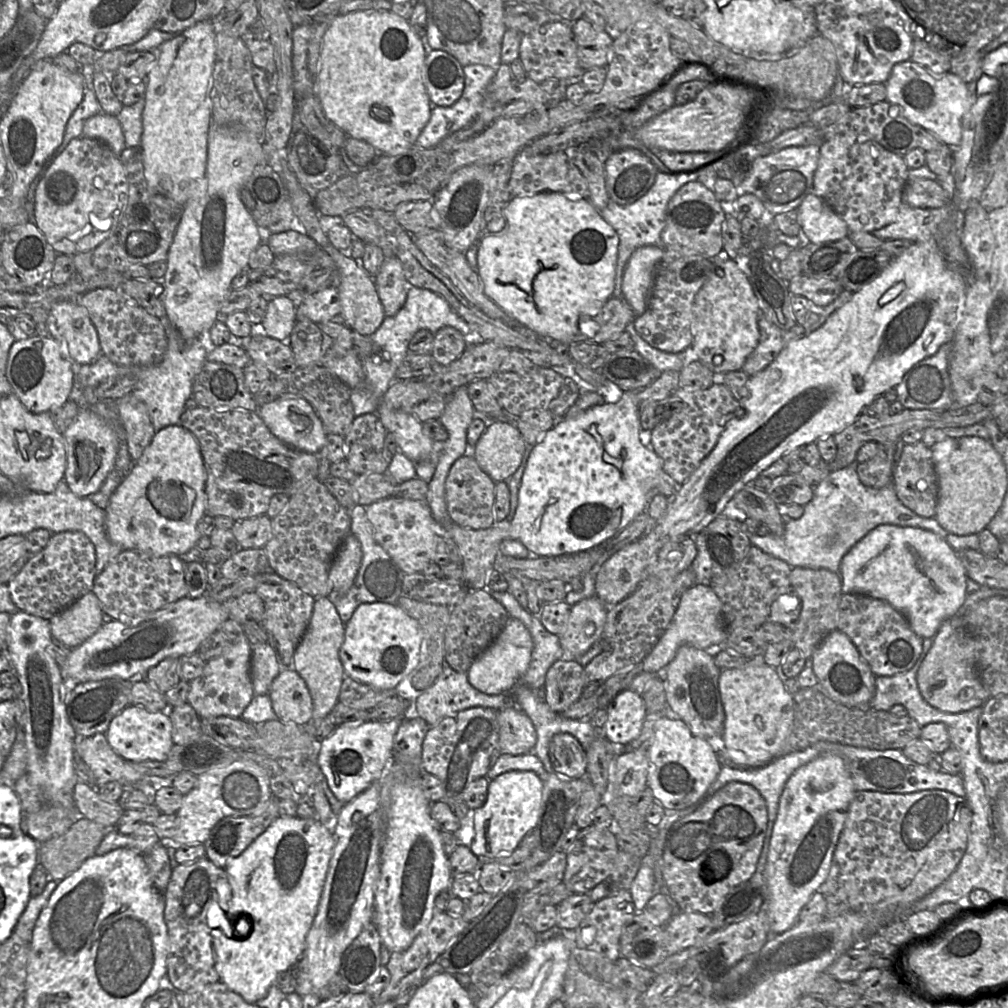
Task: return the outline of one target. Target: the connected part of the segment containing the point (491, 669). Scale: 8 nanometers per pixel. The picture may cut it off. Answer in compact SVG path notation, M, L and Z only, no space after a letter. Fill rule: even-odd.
M510 617L496 640L473 662L467 671L469 683L480 692L497 695L509 691L521 680L529 667L533 651L533 639L526 626Z

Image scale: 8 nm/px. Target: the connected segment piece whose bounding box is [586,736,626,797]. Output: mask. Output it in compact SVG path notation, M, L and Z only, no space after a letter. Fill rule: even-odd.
M598 736L586 750L586 775L594 789L603 797L607 791L608 768L611 759L626 753L625 745L613 743L605 736Z

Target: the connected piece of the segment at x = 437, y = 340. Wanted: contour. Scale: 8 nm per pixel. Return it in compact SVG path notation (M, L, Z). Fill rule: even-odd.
M446 326L435 333L430 353L438 364L448 365L462 354L466 346L467 338L457 329Z

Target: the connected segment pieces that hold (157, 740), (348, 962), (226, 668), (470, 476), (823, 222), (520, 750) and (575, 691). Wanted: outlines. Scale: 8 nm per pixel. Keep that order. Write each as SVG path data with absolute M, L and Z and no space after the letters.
M128 705L109 724L105 733L112 749L131 762L164 761L174 747L168 711L150 712L143 706Z
M370 922L344 951L338 973L349 992L362 993L381 967L381 937Z
M245 639L231 643L220 656L206 661L202 675L190 682L187 697L187 703L201 719L219 716L241 718L255 696L250 673L251 654L252 646Z
M471 450L459 457L451 466L445 482L446 507L451 522L474 530L491 527L495 522L495 485L496 482L480 468Z
M813 192L805 197L797 209L802 233L812 244L835 242L848 237L845 221Z
M516 706L497 711L501 753L522 755L533 752L537 733L529 716Z
M559 659L548 669L543 691L551 710L561 713L581 698L583 668L575 660Z

